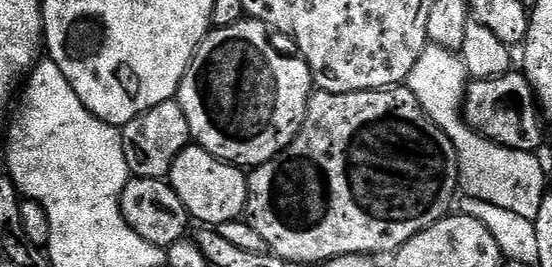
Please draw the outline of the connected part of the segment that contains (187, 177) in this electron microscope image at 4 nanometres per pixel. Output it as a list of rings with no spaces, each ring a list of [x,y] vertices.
[[[191,145],[172,161],[168,182],[176,197],[184,201],[184,209],[188,209],[191,220],[198,222],[199,219],[202,225],[217,225],[237,219],[245,212],[247,178],[243,168],[216,158],[203,147]]]

